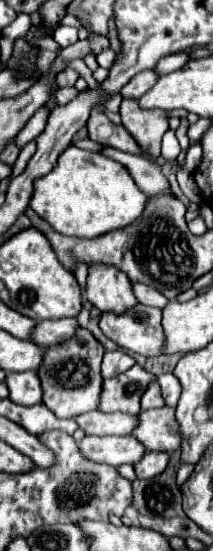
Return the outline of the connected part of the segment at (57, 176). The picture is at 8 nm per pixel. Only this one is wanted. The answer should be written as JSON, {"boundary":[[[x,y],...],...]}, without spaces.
{"boundary":[[[68,146],[50,174],[34,182],[28,208],[44,218],[56,232],[64,236],[96,238],[104,232],[124,228],[142,216],[148,196],[138,190],[132,176],[122,164],[90,150]]]}

